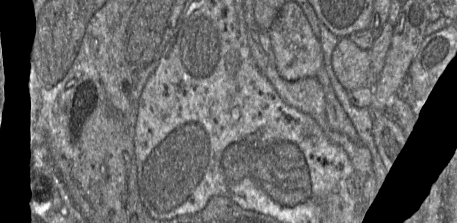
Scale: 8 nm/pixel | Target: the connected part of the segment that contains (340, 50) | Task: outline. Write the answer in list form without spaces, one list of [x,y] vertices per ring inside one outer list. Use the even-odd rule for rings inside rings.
[[[340,38],[333,54],[334,72],[347,90],[373,87],[376,81],[371,71],[369,50],[359,48],[350,38]]]

